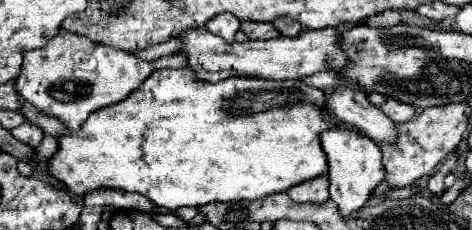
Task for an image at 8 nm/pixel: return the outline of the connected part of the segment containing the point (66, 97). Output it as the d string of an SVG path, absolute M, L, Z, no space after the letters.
M60 30L56 38L52 38L44 48L28 50L24 54L22 72L16 78L16 90L42 114L60 120L68 130L78 130L80 124L88 118L88 114L124 100L154 70L186 66L188 58L182 52L146 62L128 52L100 46L100 42L92 42L90 38Z

